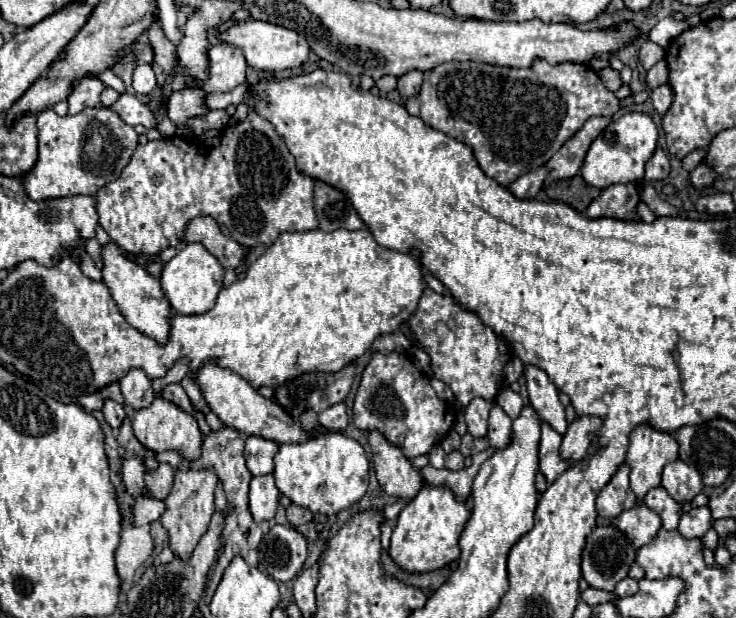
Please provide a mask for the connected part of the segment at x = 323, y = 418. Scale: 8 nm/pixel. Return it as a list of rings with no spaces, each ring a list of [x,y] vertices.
[[[340,402],[340,404],[334,404],[332,408],[326,408],[324,412],[318,414],[318,420],[320,424],[326,428],[326,430],[344,430],[348,426],[348,416],[346,416],[346,404]]]

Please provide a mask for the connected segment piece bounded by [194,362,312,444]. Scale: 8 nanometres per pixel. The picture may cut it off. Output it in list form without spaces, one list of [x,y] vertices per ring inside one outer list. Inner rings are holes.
[[[214,362],[204,364],[202,368],[198,368],[194,372],[194,380],[204,396],[204,400],[208,402],[210,410],[230,428],[244,432],[248,436],[262,436],[266,440],[274,440],[278,444],[284,442],[304,442],[308,436],[308,432],[304,432],[296,420],[292,420],[278,404],[270,402],[268,398],[260,396],[258,390],[254,390],[242,376],[238,376],[236,372],[222,368]]]

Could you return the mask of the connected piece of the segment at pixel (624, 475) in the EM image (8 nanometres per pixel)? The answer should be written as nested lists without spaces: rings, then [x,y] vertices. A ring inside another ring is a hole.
[[[620,464],[616,474],[610,478],[610,482],[598,492],[596,510],[598,510],[600,518],[614,520],[624,510],[630,510],[638,504],[632,488],[628,484],[628,476],[630,476],[630,466]]]

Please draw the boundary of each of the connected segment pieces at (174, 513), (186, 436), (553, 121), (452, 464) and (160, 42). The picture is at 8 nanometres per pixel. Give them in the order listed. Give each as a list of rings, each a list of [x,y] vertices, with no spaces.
[[[212,468],[186,470],[186,472],[176,470],[172,492],[164,498],[166,510],[160,516],[160,524],[168,532],[172,552],[178,554],[180,558],[188,558],[192,554],[196,542],[200,540],[200,536],[208,528],[208,522],[210,522],[210,518],[214,514],[214,490],[216,490],[216,484],[218,484],[218,480],[216,480],[216,472],[212,472]]]
[[[156,398],[148,408],[142,408],[134,414],[132,418],[132,428],[134,428],[134,436],[138,438],[138,442],[152,452],[164,452],[164,450],[178,450],[184,458],[194,460],[200,456],[200,444],[202,444],[202,432],[198,428],[198,422],[192,414],[184,412],[180,406],[164,400],[164,398]]]
[[[534,60],[528,68],[504,68],[482,62],[446,62],[424,76],[420,118],[472,148],[482,172],[500,186],[510,186],[532,168],[548,164],[560,146],[590,116],[614,116],[622,100],[606,90],[586,64],[548,64]]]
[[[458,450],[450,452],[450,454],[446,456],[446,468],[448,468],[448,470],[462,470],[462,468],[464,468],[464,456],[462,456]]]
[[[156,10],[156,16],[152,16],[152,24],[146,28],[146,36],[150,40],[150,46],[154,50],[154,62],[166,70],[166,72],[172,72],[174,70],[174,64],[176,64],[176,54],[174,54],[174,44],[166,38],[164,30],[162,30],[162,24],[158,20],[158,10]]]

